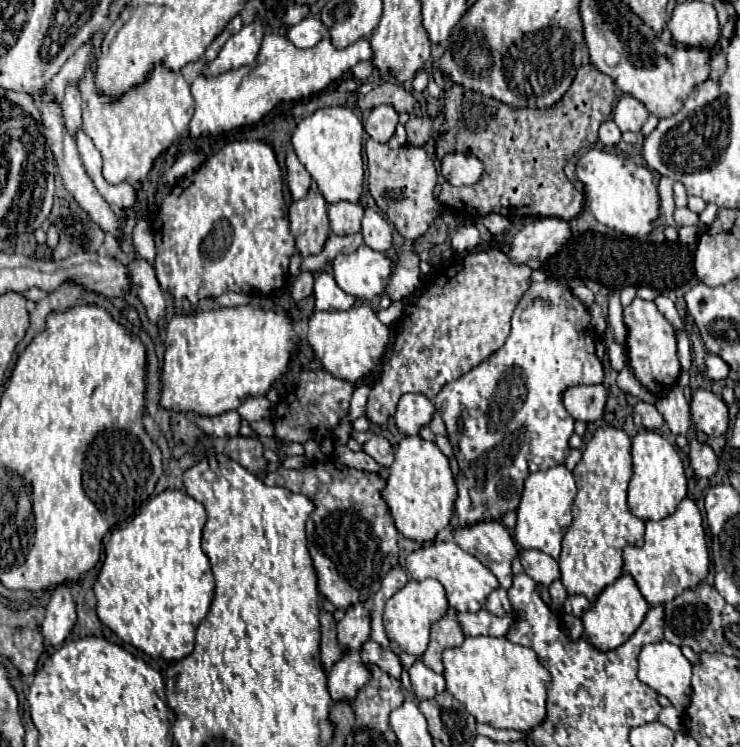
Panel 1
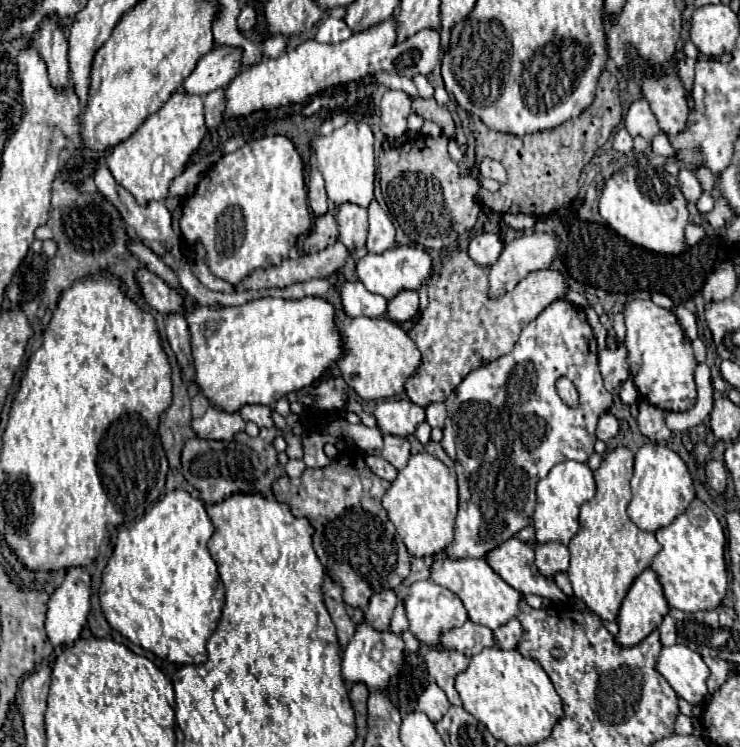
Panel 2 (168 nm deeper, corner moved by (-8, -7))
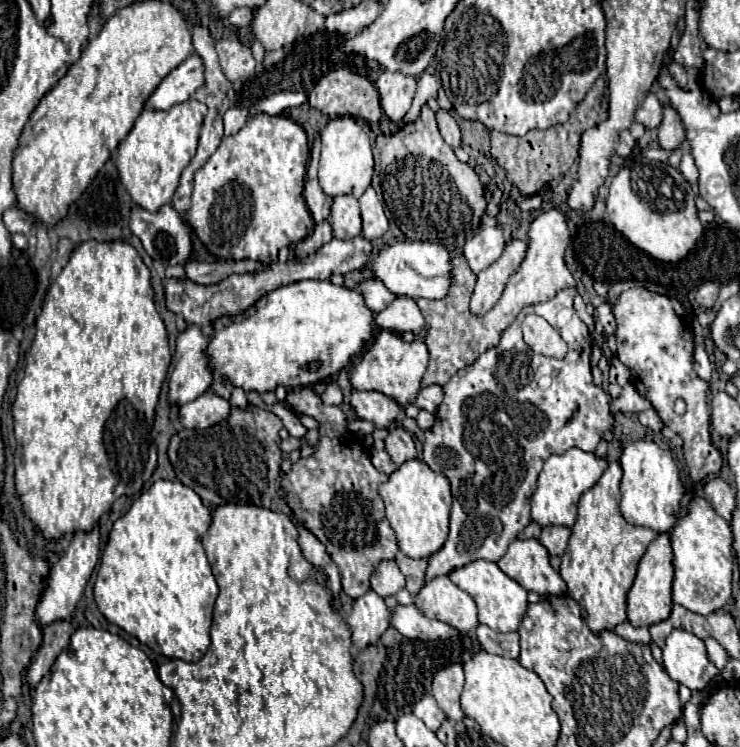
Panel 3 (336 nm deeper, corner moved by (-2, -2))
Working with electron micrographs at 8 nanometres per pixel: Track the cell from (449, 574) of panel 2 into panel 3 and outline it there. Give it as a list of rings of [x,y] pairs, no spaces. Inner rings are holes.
[[[478,559],[468,565],[462,565],[458,569],[452,569],[448,573],[448,579],[474,599],[474,603],[478,607],[478,623],[484,623],[498,631],[516,631],[518,629],[518,625],[522,621],[522,613],[526,611],[526,605],[528,605],[528,601],[526,601],[528,591],[524,587],[520,587],[514,579],[510,579],[506,573],[502,573],[496,563]]]

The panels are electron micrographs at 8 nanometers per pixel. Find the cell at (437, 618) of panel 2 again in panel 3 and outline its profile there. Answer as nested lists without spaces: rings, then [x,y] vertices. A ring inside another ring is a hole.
[[[444,575],[428,579],[416,593],[414,605],[422,615],[444,621],[458,631],[470,631],[478,625],[474,599]]]

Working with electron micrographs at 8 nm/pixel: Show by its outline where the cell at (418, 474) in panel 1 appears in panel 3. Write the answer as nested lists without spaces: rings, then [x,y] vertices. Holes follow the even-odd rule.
[[[408,459],[404,461],[386,483],[378,489],[384,505],[386,505],[386,519],[390,521],[400,551],[412,559],[430,557],[436,553],[446,537],[448,537],[448,515],[452,505],[450,483],[442,473],[432,471],[424,461]]]

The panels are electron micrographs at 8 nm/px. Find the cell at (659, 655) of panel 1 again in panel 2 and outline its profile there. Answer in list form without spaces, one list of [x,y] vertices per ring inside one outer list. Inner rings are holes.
[[[674,644],[662,648],[658,658],[658,672],[674,688],[674,692],[690,704],[700,704],[708,694],[706,680],[710,670],[702,656],[694,650],[688,650],[688,646]]]

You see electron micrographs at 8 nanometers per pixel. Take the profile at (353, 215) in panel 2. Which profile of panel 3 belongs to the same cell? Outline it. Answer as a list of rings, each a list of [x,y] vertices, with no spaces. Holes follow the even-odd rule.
[[[352,195],[334,197],[332,203],[332,233],[336,239],[352,239],[362,233],[358,199]]]

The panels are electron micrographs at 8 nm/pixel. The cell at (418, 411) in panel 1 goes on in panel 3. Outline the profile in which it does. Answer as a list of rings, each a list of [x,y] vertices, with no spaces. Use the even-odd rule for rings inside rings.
[[[352,391],[350,405],[360,419],[374,423],[376,429],[388,429],[400,415],[400,405],[378,391]]]

